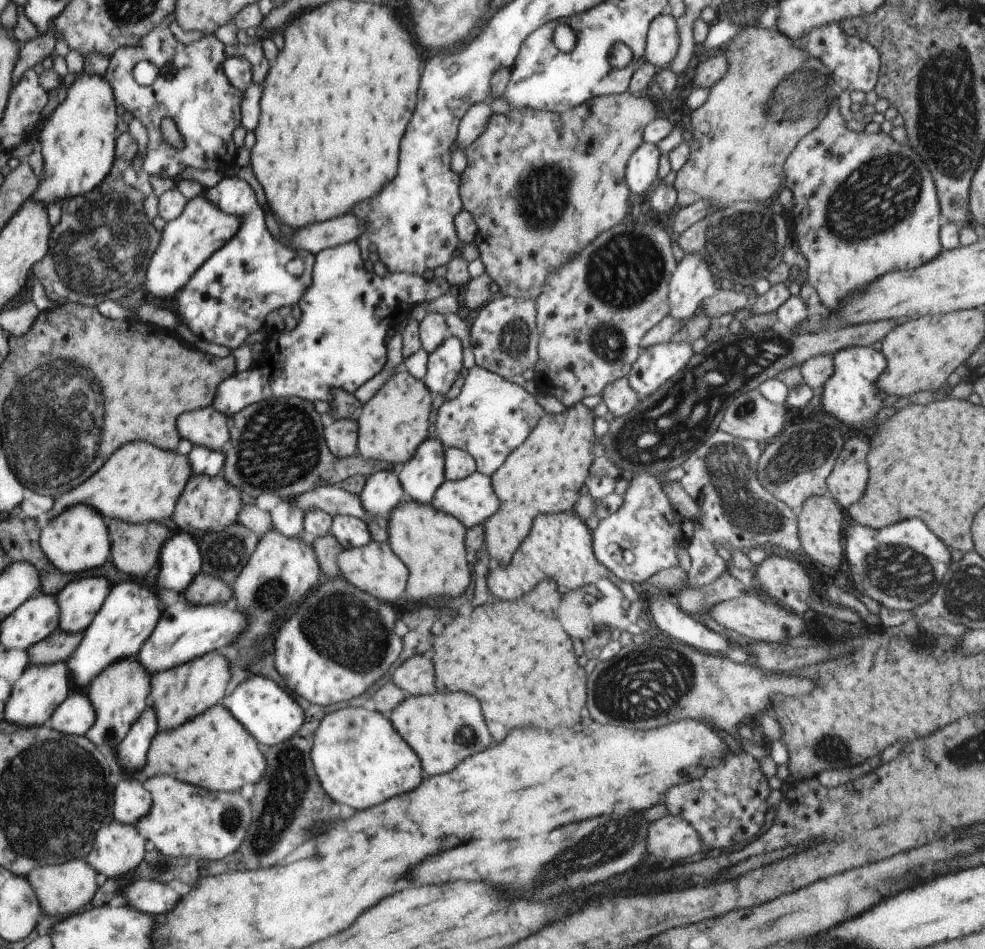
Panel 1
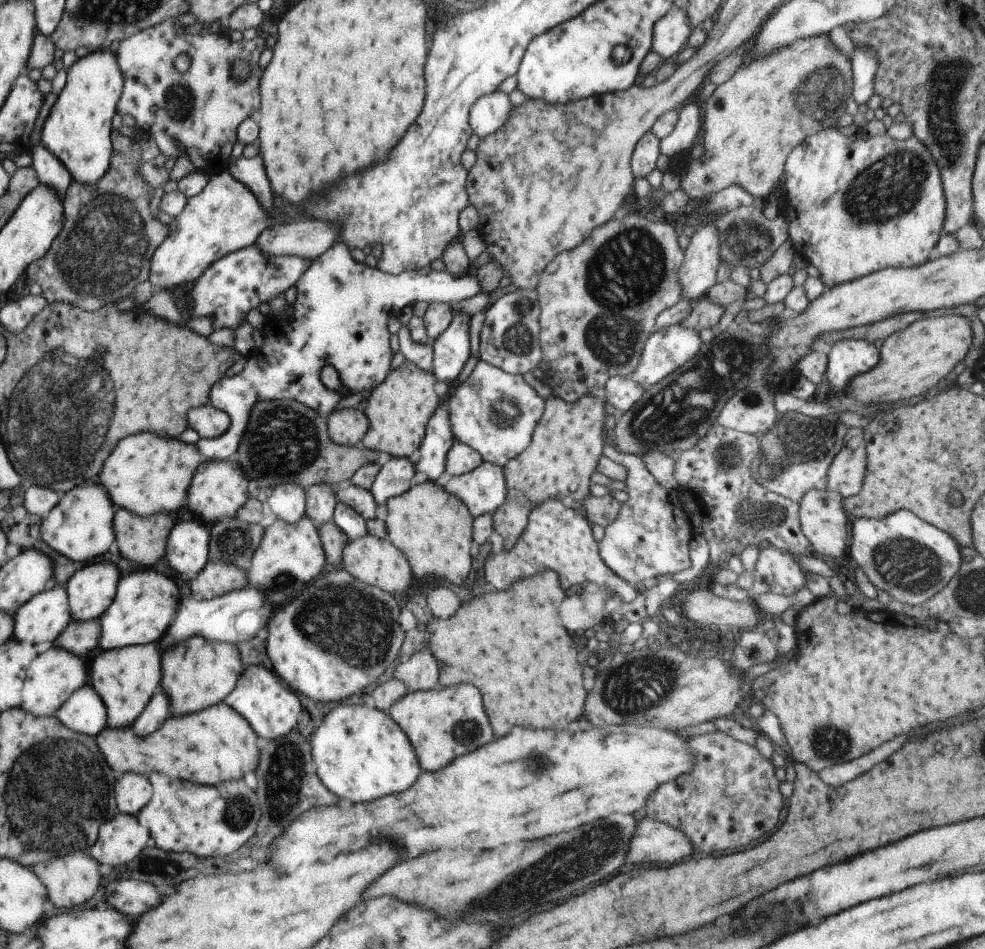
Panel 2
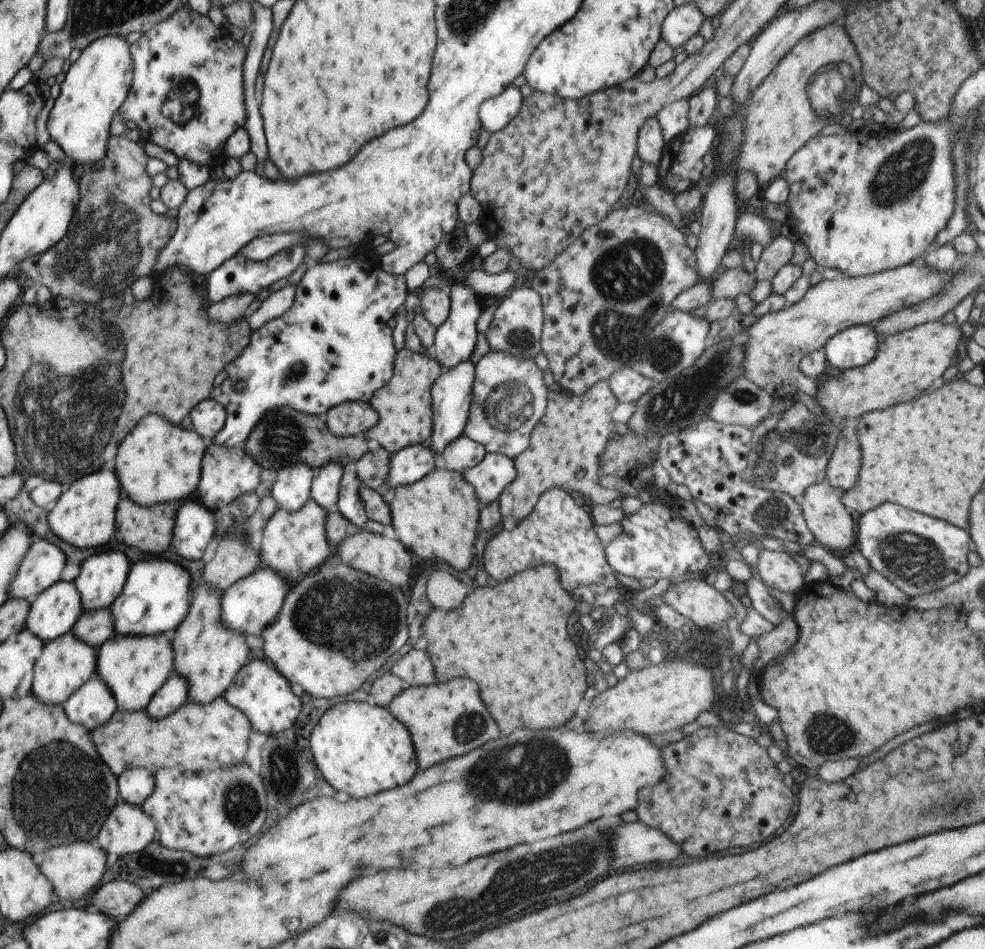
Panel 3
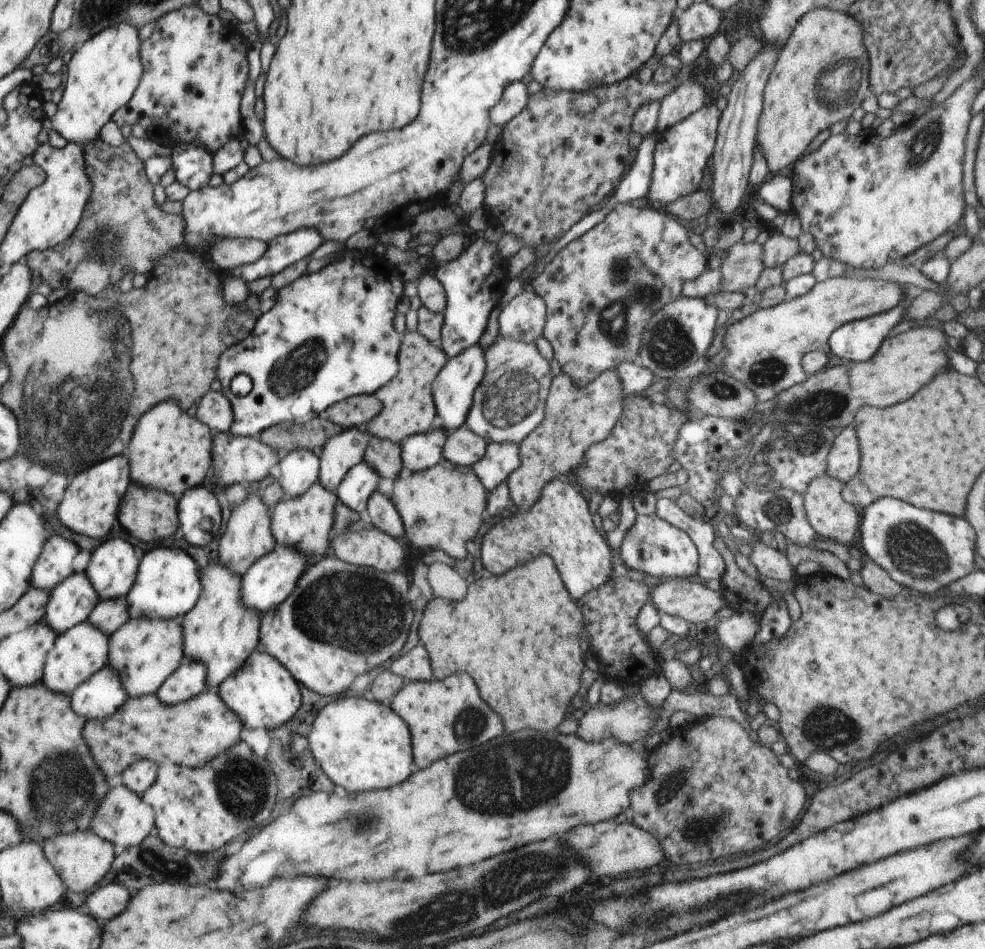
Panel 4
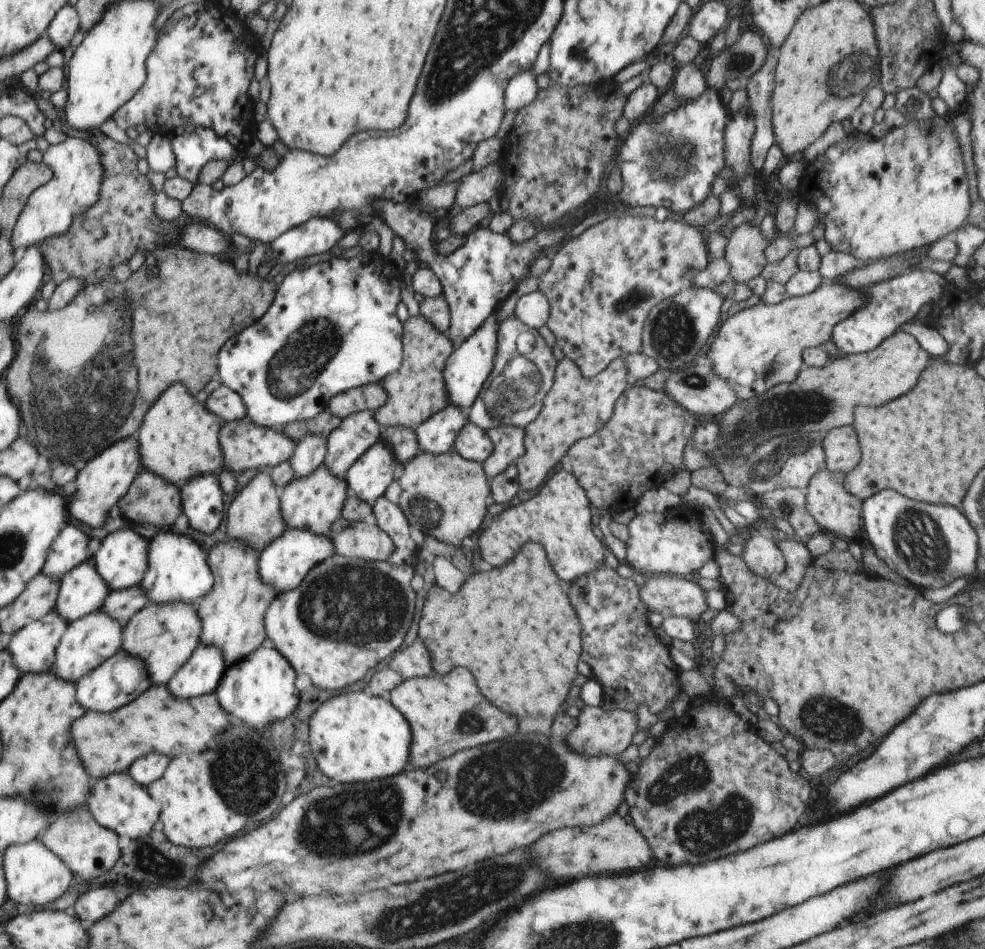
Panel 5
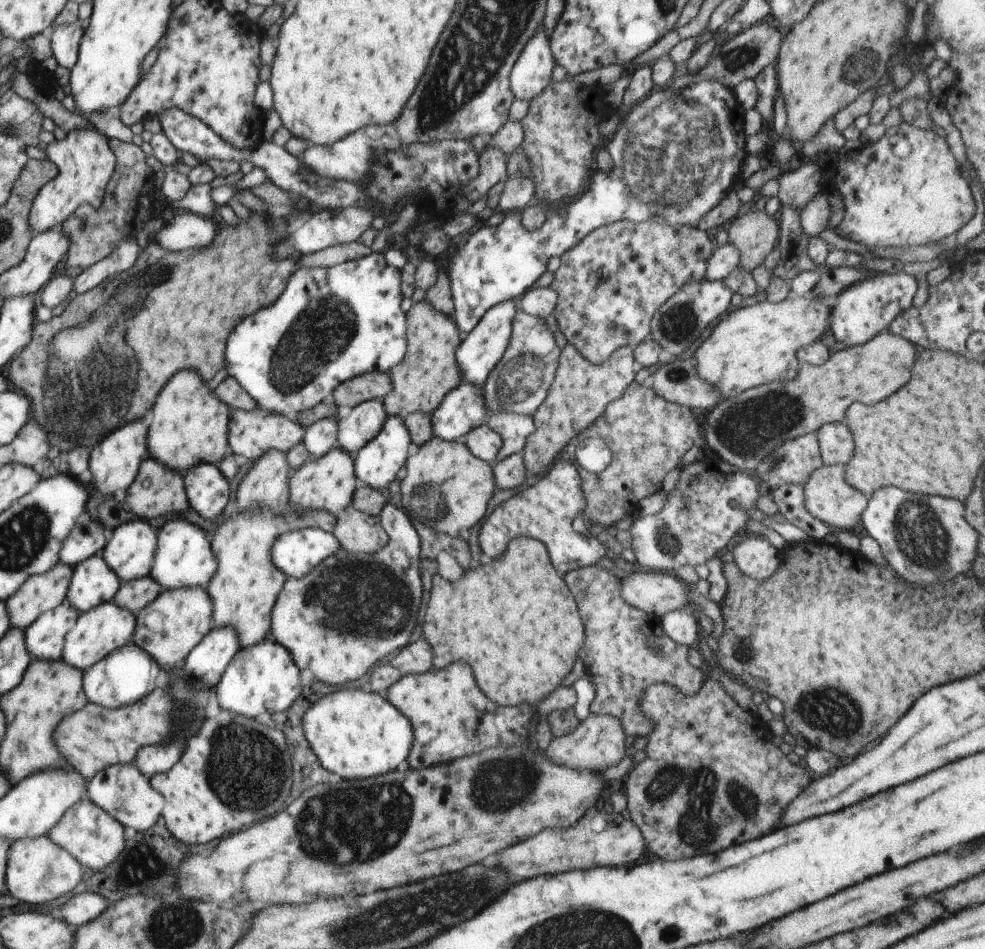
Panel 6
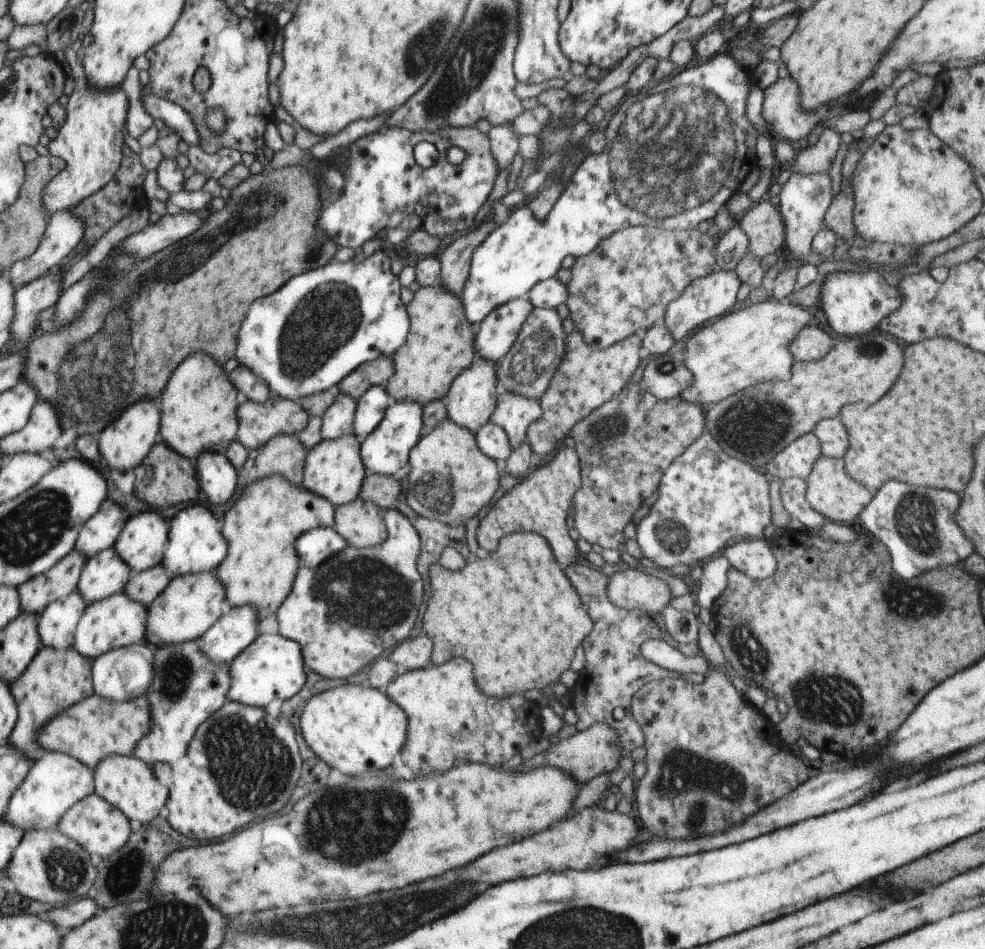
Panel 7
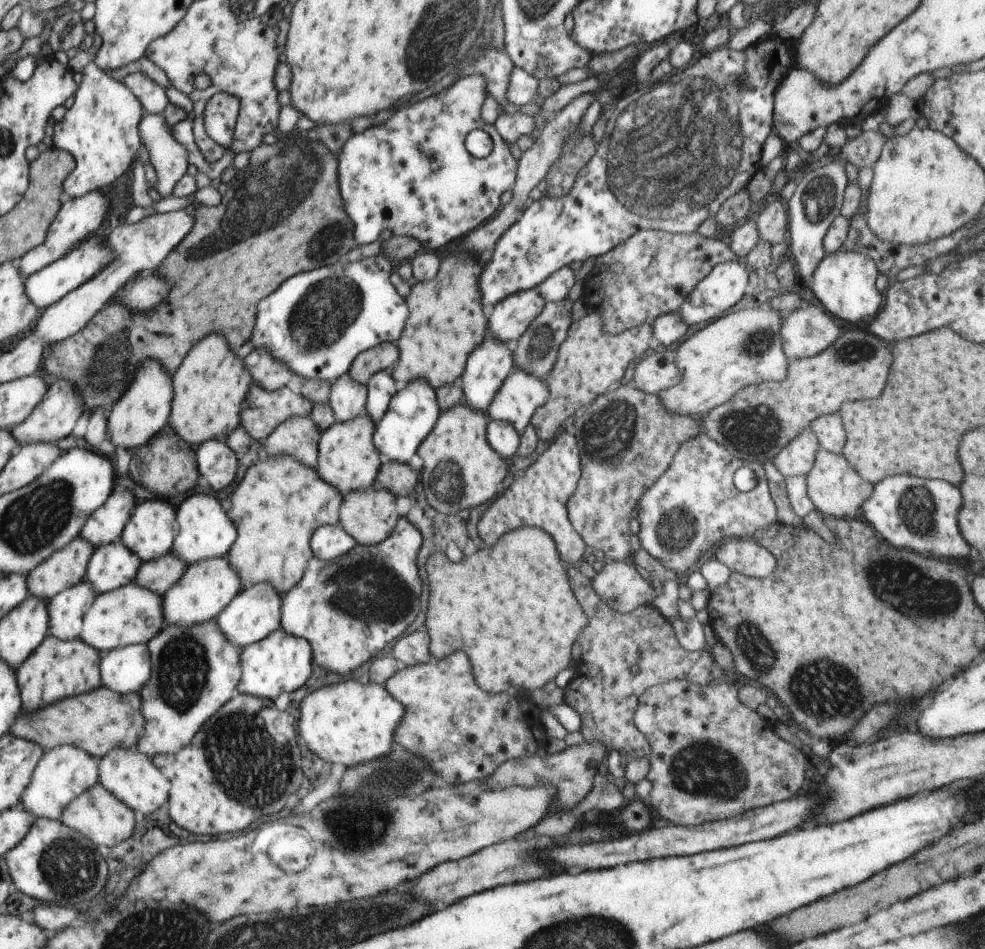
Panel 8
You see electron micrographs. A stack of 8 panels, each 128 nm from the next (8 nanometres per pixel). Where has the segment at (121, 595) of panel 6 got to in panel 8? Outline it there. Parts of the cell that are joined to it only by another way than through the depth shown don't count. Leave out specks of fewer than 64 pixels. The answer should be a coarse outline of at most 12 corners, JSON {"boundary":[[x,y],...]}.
{"boundary":[[171,551],[142,562],[135,583],[164,596],[187,566]]}

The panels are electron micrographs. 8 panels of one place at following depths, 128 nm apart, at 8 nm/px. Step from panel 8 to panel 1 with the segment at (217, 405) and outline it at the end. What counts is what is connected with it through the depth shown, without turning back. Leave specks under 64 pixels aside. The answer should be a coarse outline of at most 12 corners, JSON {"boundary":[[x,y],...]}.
{"boundary":[[136,440],[55,499],[109,523],[169,521],[188,455]]}

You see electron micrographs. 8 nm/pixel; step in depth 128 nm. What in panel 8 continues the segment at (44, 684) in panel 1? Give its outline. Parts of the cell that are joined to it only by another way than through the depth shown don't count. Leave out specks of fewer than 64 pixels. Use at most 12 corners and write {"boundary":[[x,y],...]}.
{"boundary":[[136,583],[101,594],[80,639],[102,654],[147,644],[162,602]]}

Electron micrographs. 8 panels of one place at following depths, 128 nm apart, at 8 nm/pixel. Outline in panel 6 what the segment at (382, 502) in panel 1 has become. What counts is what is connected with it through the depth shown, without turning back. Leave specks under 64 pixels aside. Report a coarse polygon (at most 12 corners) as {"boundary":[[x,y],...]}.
{"boundary":[[463,381],[431,414],[433,436],[463,440],[487,422],[483,386]]}

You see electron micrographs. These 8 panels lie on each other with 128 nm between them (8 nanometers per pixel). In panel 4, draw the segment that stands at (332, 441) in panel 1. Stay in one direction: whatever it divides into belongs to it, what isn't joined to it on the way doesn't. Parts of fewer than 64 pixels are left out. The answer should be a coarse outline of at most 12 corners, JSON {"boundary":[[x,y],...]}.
{"boundary":[[372,394],[351,396],[325,415],[345,429],[364,428],[383,404]]}

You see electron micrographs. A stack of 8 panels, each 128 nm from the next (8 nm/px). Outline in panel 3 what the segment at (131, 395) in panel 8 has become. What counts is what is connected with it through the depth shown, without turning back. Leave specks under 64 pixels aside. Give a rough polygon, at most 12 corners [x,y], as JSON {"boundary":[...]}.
{"boundary":[[115,470],[75,480],[48,513],[52,532],[76,548],[116,534]]}

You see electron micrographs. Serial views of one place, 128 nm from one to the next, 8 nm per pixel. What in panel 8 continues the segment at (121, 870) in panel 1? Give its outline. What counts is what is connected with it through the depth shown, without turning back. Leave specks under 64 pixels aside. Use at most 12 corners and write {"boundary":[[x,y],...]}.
{"boundary":[[114,748],[99,783],[138,814],[168,800],[170,780],[152,758]]}

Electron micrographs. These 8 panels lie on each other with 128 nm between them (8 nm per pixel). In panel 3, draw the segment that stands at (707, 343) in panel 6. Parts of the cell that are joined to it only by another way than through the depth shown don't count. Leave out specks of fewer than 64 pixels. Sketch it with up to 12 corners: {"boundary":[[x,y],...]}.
{"boundary":[[904,265],[824,279],[746,329],[743,376],[815,397],[799,367],[854,325],[939,295],[955,277]]}

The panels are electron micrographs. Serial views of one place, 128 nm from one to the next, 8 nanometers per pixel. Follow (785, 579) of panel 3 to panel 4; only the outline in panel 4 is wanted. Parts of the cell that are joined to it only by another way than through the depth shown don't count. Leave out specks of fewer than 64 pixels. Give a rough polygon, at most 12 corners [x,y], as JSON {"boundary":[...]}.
{"boundary":[[759,539],[749,558],[760,574],[779,581],[792,578],[784,552]]}

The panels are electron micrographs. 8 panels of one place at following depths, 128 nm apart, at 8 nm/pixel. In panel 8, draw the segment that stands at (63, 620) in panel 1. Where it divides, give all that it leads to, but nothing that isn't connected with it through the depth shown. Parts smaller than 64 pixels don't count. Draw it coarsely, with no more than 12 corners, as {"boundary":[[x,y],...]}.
{"boundary":[[135,506],[121,542],[141,562],[172,551],[174,508]]}

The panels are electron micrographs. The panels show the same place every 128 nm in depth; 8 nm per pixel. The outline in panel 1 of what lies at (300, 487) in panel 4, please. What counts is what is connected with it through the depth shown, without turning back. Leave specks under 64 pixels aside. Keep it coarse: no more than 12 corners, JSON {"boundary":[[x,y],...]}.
{"boundary":[[290,499],[269,512],[272,528],[288,538],[314,535],[304,530],[304,511]]}

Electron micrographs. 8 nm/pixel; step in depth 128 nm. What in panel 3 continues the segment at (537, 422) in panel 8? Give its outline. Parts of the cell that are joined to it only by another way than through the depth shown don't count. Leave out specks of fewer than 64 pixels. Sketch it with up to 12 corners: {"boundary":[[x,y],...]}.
{"boundary":[[554,382],[516,478],[499,496],[520,522],[554,487],[610,505],[599,456],[619,400]]}

